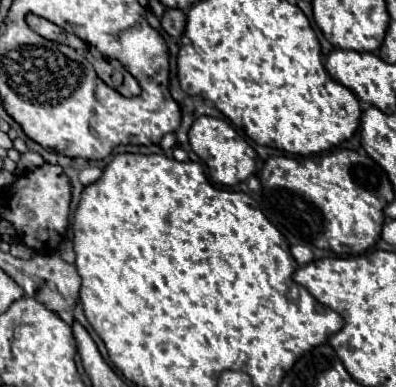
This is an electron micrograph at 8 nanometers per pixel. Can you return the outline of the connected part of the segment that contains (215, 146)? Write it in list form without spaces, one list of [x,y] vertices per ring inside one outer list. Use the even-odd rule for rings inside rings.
[[[199,117],[189,129],[189,143],[191,149],[199,155],[199,159],[205,161],[205,165],[209,167],[209,175],[215,183],[235,185],[245,181],[249,175],[255,175],[257,171],[257,153],[225,119]]]

